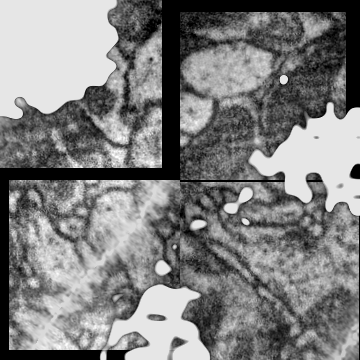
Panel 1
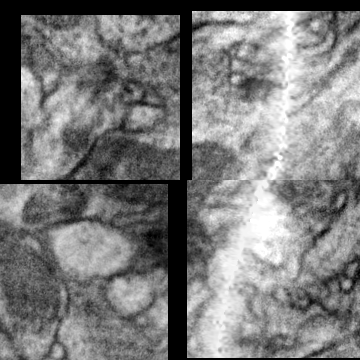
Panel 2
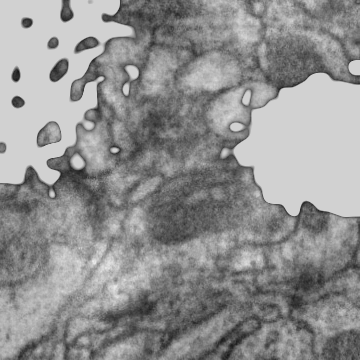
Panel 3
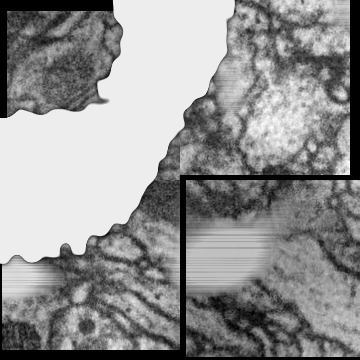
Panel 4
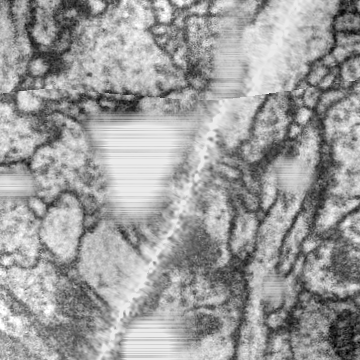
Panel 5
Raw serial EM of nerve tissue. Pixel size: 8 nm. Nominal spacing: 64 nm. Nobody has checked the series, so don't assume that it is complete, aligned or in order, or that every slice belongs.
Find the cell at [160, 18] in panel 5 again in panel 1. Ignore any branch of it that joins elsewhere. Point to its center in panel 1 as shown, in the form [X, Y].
[72, 225]

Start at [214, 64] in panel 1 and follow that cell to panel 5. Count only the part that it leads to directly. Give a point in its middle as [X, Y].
[106, 261]

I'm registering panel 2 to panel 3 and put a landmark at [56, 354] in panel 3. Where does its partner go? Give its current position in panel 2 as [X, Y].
[346, 29]

